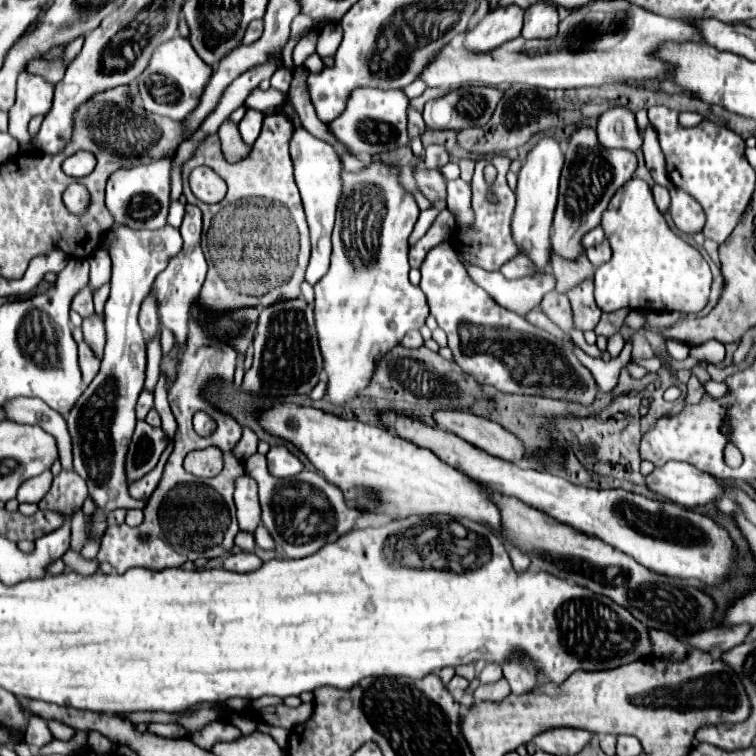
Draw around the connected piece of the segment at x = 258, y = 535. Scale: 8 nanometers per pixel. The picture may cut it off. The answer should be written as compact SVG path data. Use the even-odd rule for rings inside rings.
M258 525L258 529L254 531L254 539L256 539L258 547L262 547L262 549L274 549L274 541L272 541L272 537L266 531L264 525Z

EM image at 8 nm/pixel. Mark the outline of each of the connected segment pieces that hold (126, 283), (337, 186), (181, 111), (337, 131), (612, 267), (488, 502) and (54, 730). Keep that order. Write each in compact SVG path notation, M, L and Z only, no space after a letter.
M170 225L158 231L136 231L128 227L114 229L114 241L110 245L112 291L104 307L108 341L102 367L66 417L72 437L74 469L86 479L96 507L106 513L118 507L144 509L146 505L145 500L132 499L128 495L128 485L124 483L124 457L136 427L136 401L144 387L146 371L146 341L138 325L138 311L158 273L166 269L170 257L178 255L180 249L180 231Z
M296 129L292 139L290 139L290 155L294 163L294 179L302 195L302 205L306 211L306 219L310 225L310 237L312 237L312 257L306 269L306 281L310 285L316 285L324 273L328 273L330 265L330 233L334 227L334 217L336 217L336 205L340 203L340 193L342 193L342 161L338 151L310 135L306 129Z
M180 35L172 37L170 41L156 47L148 67L138 77L144 109L148 113L168 117L172 121L184 121L188 117L188 113L192 113L192 109L198 105L200 95L202 95L204 85L208 83L210 75L212 75L212 67L206 65L204 61L200 61L198 53L192 49L190 41Z
M356 89L352 91L346 111L334 119L328 127L342 141L352 155L376 155L394 151L408 145L408 121L406 121L408 97L404 91L382 91L382 89Z
M632 177L616 191L604 211L602 227L614 251L614 257L596 269L594 299L602 311L630 307L638 311L684 313L684 297L700 295L700 259L704 257L668 227L666 219L656 209L646 181Z
M280 403L270 411L260 415L260 425L282 439L292 441L298 449L306 453L310 463L326 477L328 483L336 485L344 499L356 505L360 511L368 511L374 515L384 515L390 519L404 519L410 515L452 515L452 517L466 517L480 525L490 527L498 537L504 537L502 515L494 499L490 497L488 489L478 481L472 481L468 475L460 473L458 469L450 467L446 461L440 461L430 449L422 449L412 441L406 441L388 429L374 427L356 419L340 419L336 415L322 413L312 407L298 407L292 403Z
M46 721L46 723L48 723L48 729L54 739L70 739L74 735L74 729L64 725L62 721Z

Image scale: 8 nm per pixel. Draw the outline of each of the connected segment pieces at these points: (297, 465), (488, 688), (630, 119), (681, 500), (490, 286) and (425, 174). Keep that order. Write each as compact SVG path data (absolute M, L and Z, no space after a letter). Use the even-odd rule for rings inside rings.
M286 445L270 447L266 459L268 459L270 473L274 473L276 477L292 477L304 469L302 461L294 453L290 453Z
M500 679L498 683L492 683L492 685L480 685L476 691L474 691L474 699L476 703L480 701L492 701L492 703L500 703L504 697L510 695L510 687L506 683L506 679Z
M622 107L608 109L608 113L600 115L596 131L600 145L606 149L618 147L618 149L636 151L642 147L640 129L630 109L622 109Z
M668 461L646 477L648 487L682 507L716 503L726 495L722 481L682 461Z
M459 253L458 258L478 287L488 291L488 295L498 305L502 305L504 309L510 309L518 315L526 315L530 309L538 307L542 297L556 287L556 277L550 271L544 275L508 281L498 271L484 271L475 265L468 265Z
M414 167L412 177L416 181L416 187L424 193L428 201L444 199L446 197L446 179L434 171L434 169L424 169L424 167Z

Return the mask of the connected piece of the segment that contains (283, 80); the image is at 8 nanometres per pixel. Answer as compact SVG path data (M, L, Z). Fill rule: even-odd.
M287 67L277 69L270 79L271 86L274 87L274 89L278 89L280 93L286 95L288 89L290 89L290 81L292 81L292 77L292 71Z

